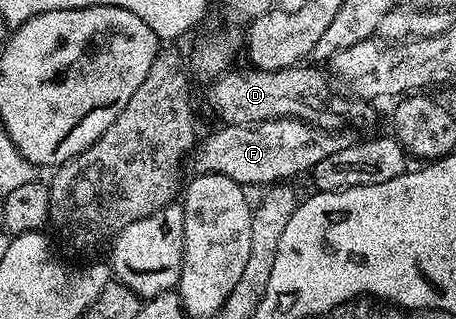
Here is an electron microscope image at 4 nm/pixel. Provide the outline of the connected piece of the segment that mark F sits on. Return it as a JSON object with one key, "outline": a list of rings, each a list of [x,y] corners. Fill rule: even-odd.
{"outline":[[[272,118],[251,126],[222,125],[220,129],[198,141],[191,154],[194,171],[222,174],[246,188],[265,188],[278,180],[293,180],[289,178],[296,174],[308,175],[319,160],[327,160],[331,152],[343,152],[343,148],[352,146],[355,141],[354,135],[341,134],[345,132],[336,129],[324,130],[300,118]]]}

